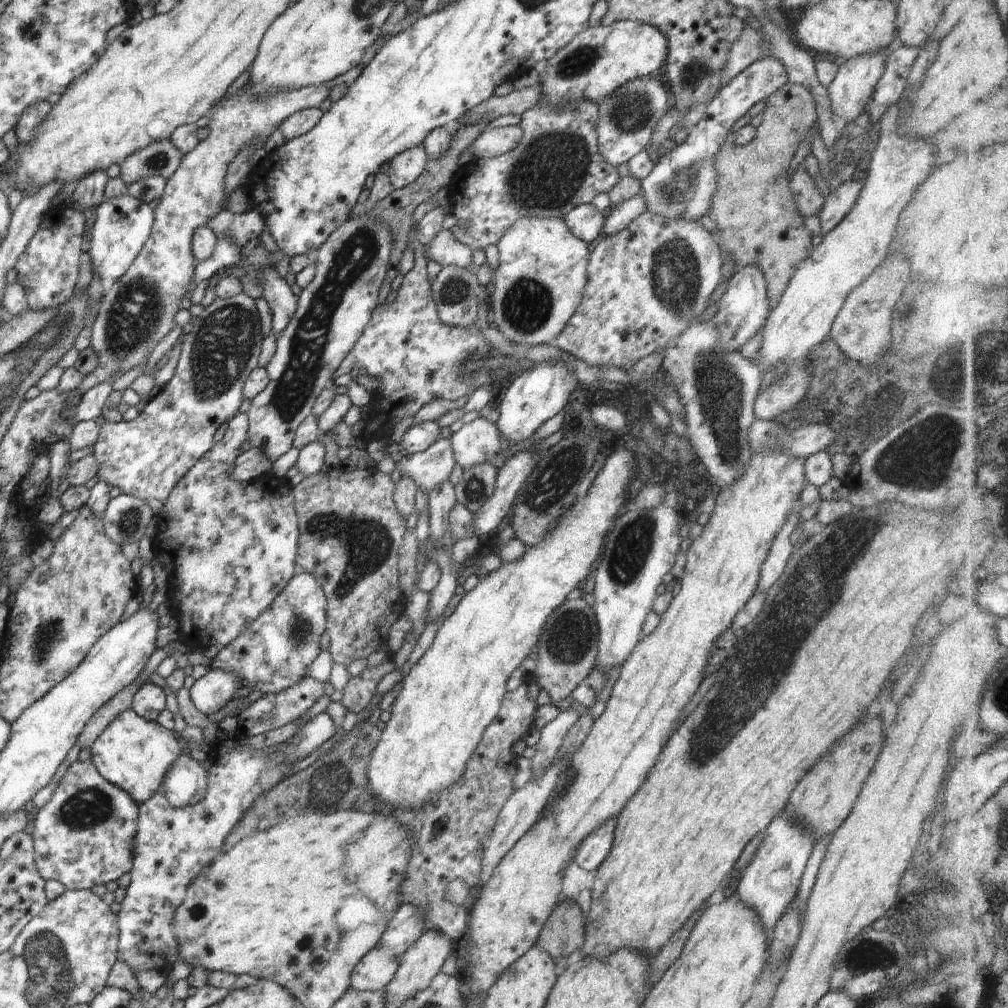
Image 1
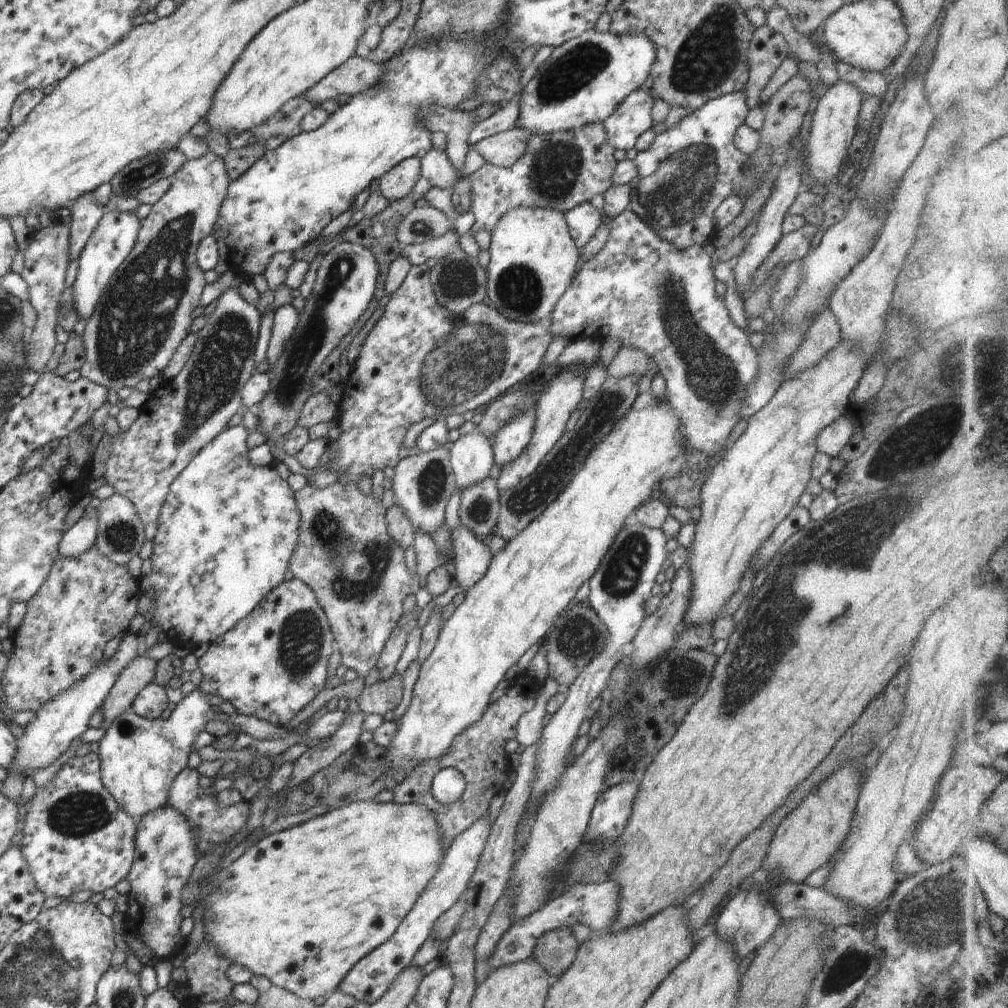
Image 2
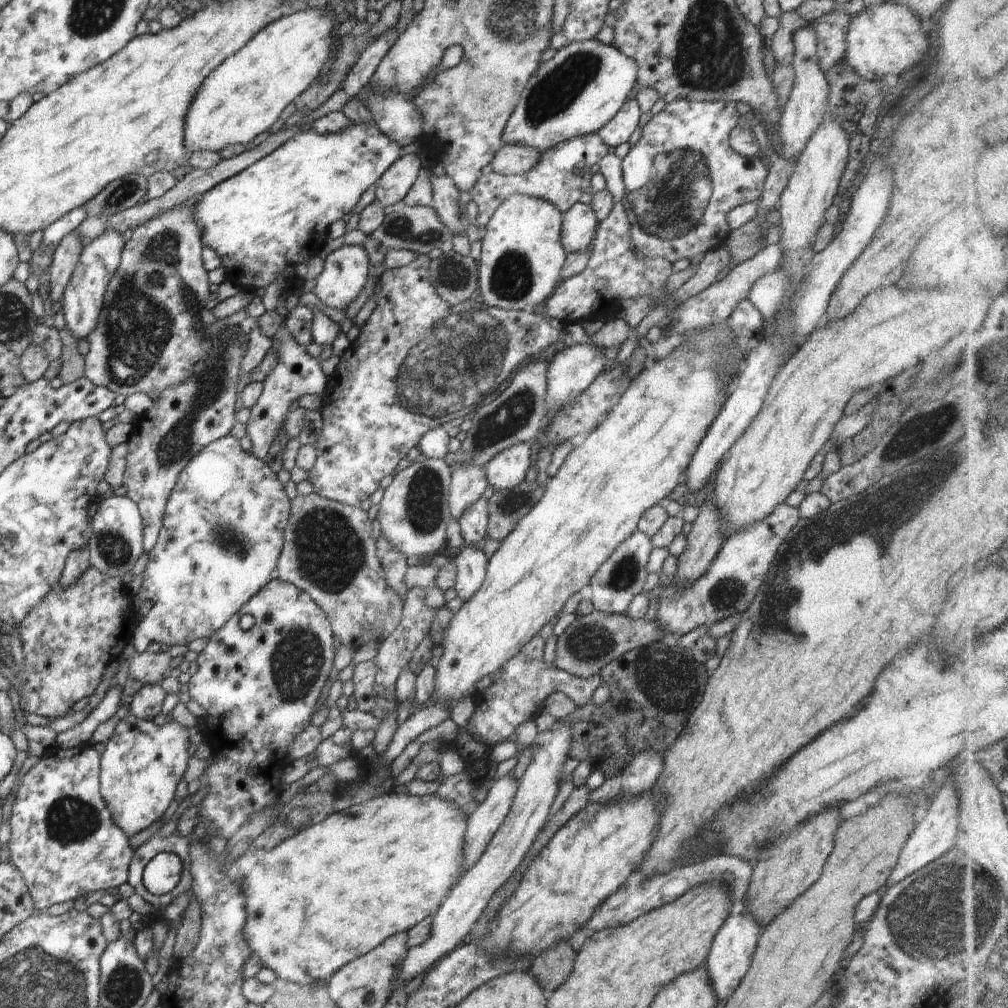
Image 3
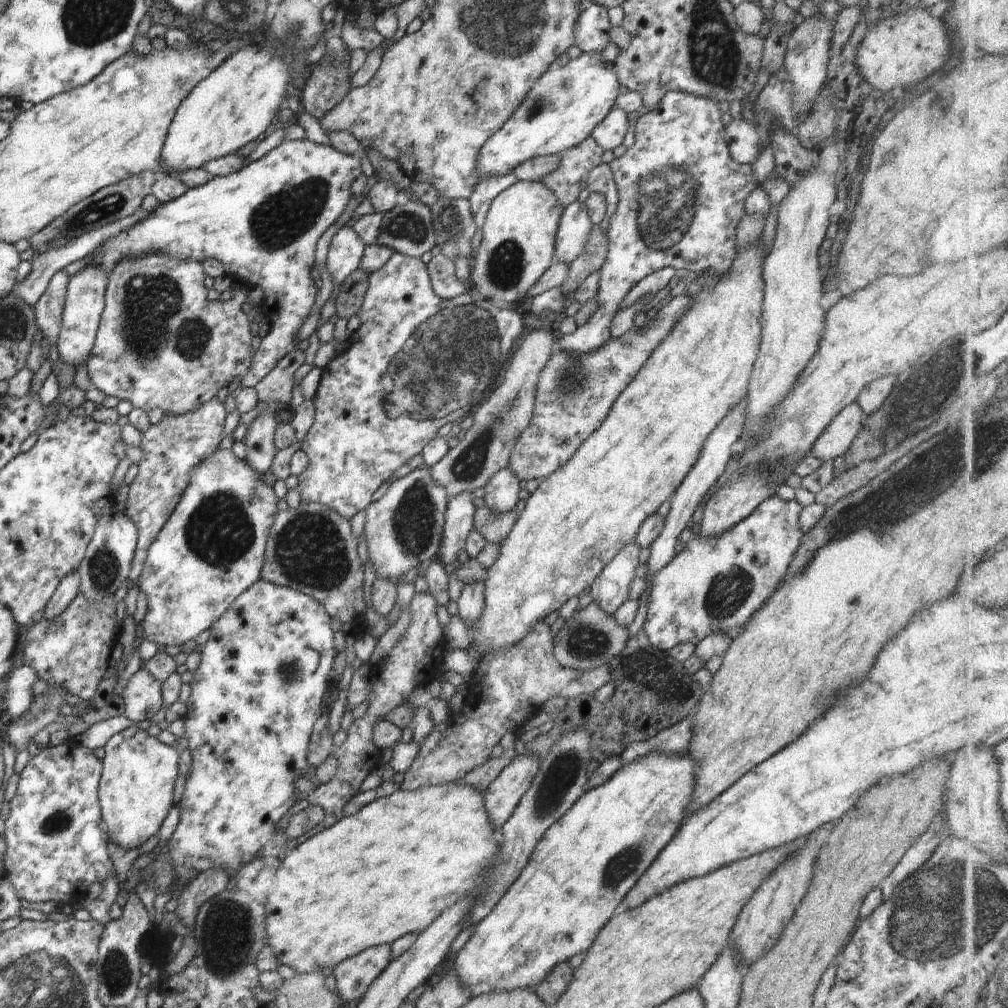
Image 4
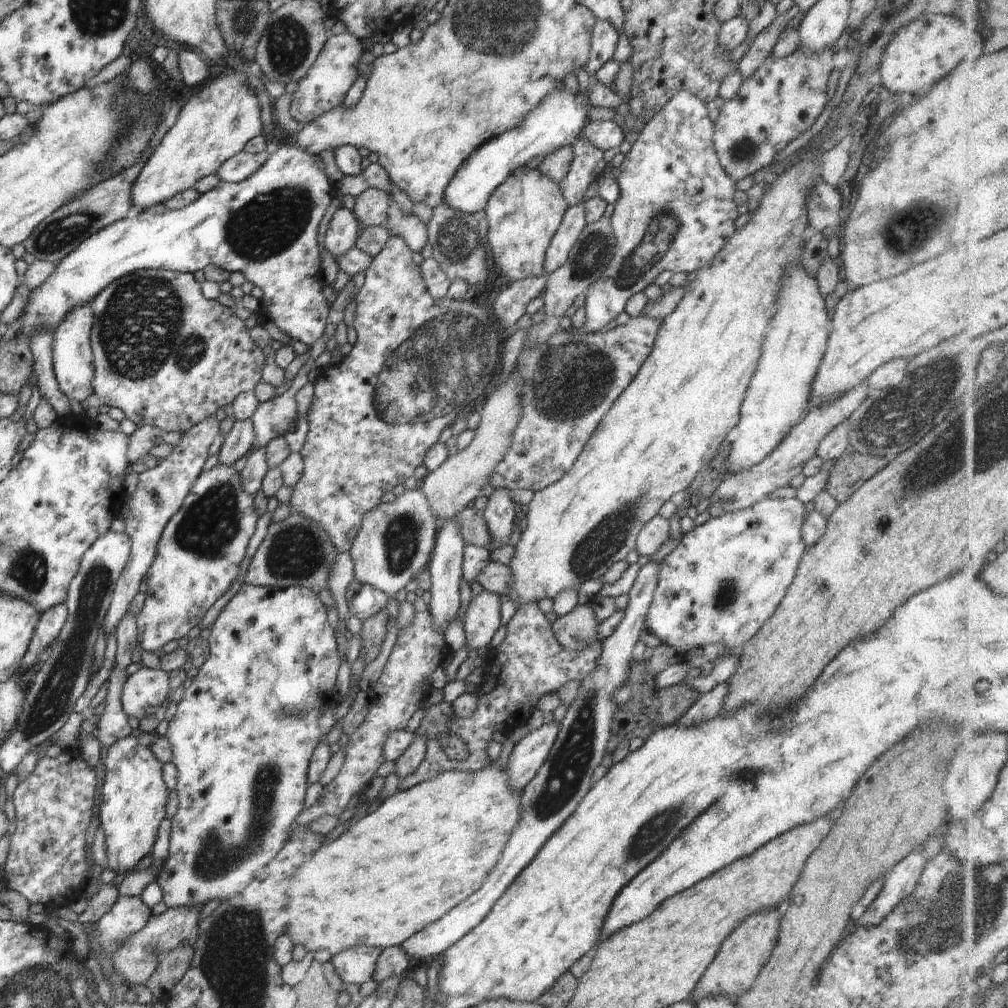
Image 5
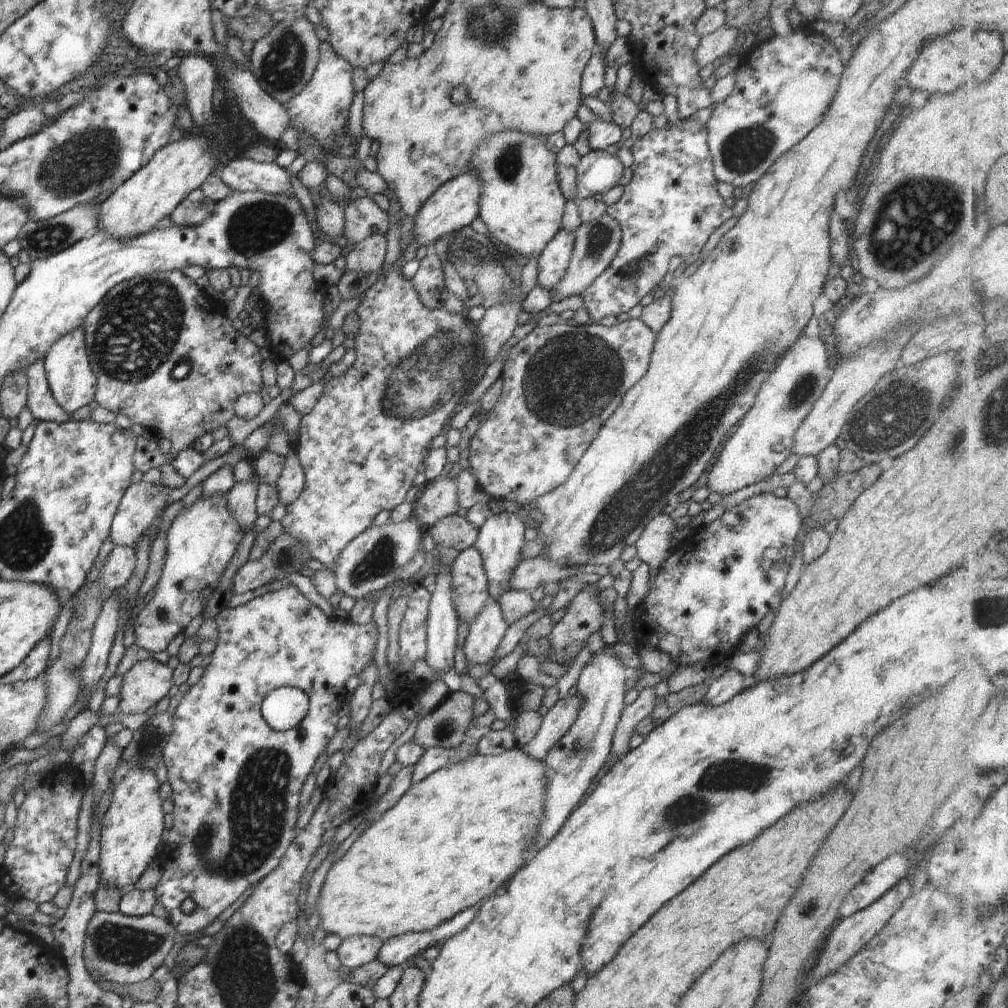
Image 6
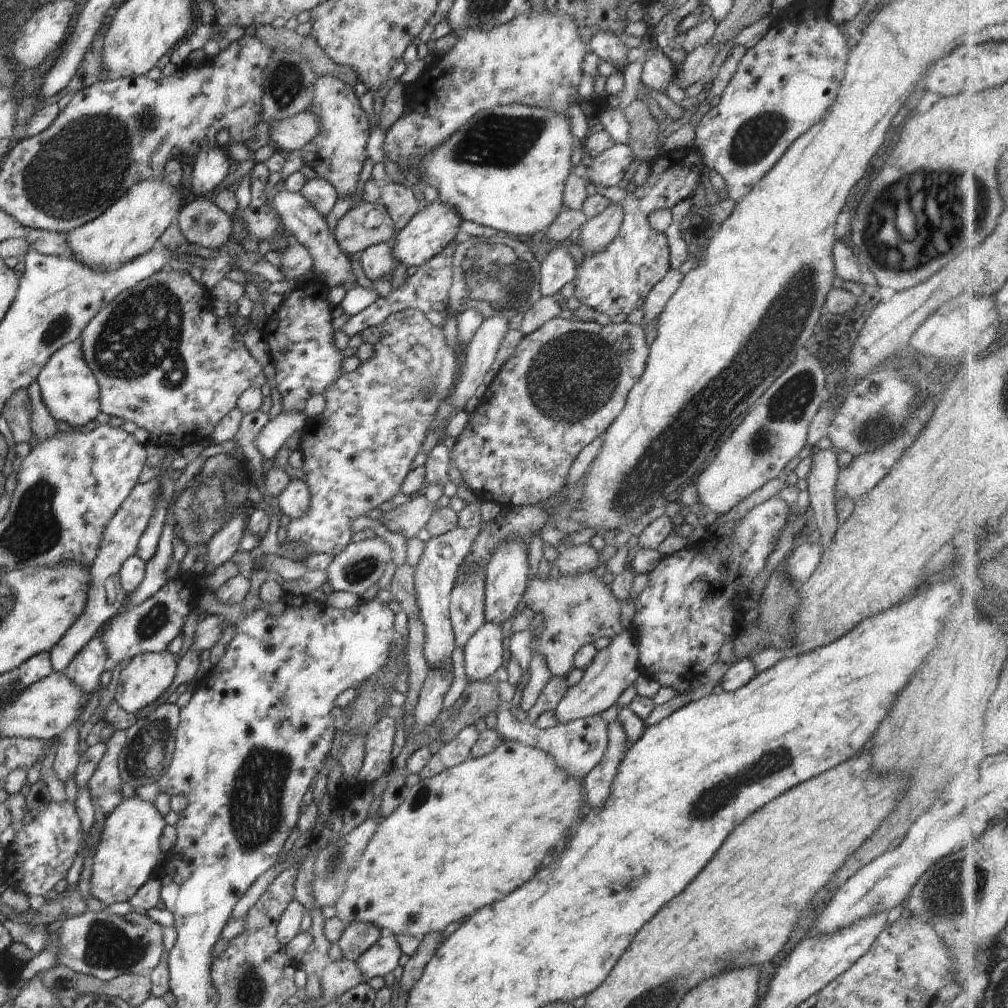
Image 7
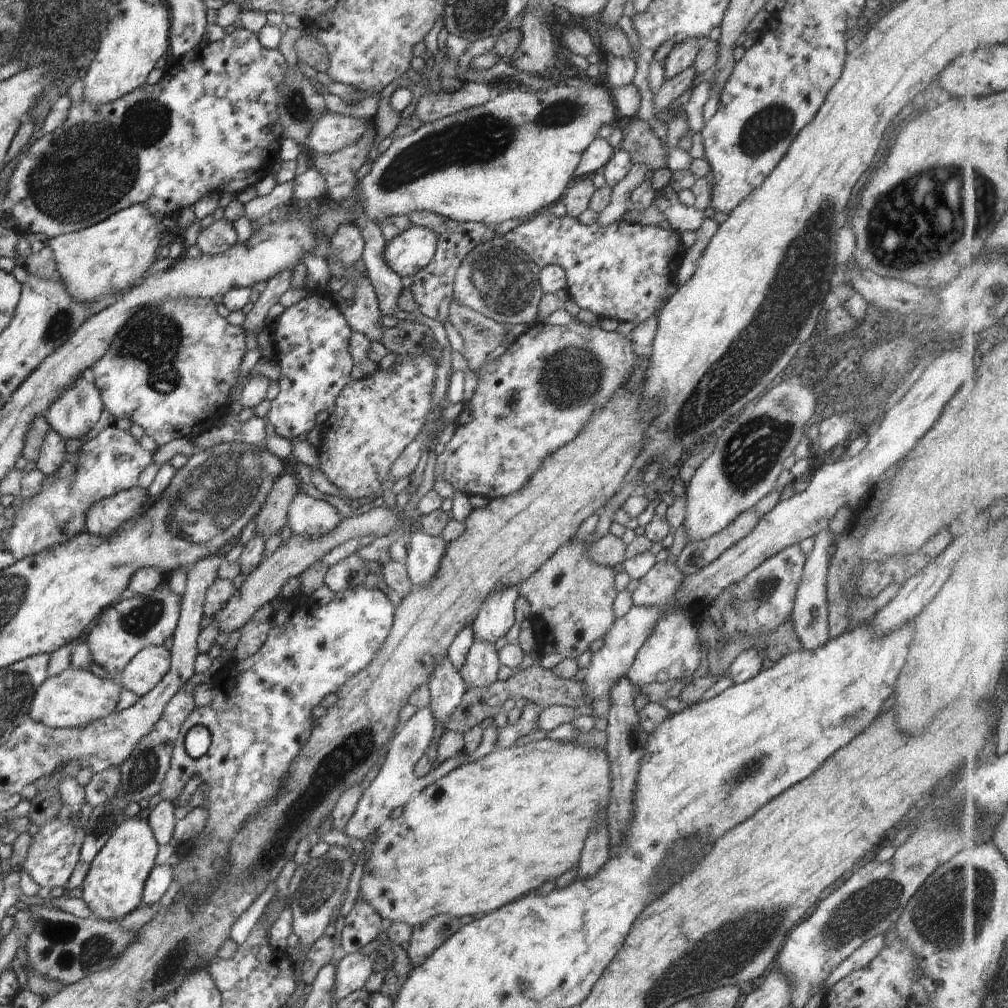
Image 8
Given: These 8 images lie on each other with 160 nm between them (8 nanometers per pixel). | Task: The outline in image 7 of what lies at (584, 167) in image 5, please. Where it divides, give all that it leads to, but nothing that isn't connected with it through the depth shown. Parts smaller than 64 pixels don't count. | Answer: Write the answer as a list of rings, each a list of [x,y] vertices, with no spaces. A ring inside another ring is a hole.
[[[615,143],[612,148],[592,159],[590,167],[586,167],[588,178],[599,191],[602,188],[614,188],[624,178],[633,159],[635,154],[630,146]]]

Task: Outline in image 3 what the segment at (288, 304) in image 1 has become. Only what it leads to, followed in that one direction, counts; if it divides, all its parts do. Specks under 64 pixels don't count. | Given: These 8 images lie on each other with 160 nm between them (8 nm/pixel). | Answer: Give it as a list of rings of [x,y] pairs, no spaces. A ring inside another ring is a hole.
[[[287,319],[282,322],[278,332],[272,337],[272,346],[274,346],[274,368],[263,381],[264,390],[258,402],[251,409],[251,416],[246,423],[247,436],[252,441],[250,453],[264,462],[270,446],[278,430],[282,428],[284,416],[294,400],[299,400],[302,396],[312,394],[312,396],[323,395],[327,388],[328,377],[322,372],[320,362],[308,354],[306,347],[301,346],[292,336],[286,326]]]

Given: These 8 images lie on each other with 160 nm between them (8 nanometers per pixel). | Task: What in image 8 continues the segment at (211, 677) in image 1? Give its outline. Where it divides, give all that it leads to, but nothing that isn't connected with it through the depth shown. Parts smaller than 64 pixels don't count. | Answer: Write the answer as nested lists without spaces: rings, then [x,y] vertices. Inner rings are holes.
[[[136,818],[126,819],[109,836],[104,848],[91,862],[84,877],[82,900],[94,914],[92,917],[103,921],[120,922],[127,914],[141,906],[143,890],[158,854],[159,844],[152,834],[147,820]]]

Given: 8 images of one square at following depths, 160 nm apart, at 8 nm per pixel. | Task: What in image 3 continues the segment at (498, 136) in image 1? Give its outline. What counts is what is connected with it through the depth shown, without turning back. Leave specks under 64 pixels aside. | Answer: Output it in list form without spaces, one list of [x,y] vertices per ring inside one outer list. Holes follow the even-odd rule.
[[[502,144],[490,162],[494,172],[507,176],[523,174],[540,161],[541,152],[532,146]]]

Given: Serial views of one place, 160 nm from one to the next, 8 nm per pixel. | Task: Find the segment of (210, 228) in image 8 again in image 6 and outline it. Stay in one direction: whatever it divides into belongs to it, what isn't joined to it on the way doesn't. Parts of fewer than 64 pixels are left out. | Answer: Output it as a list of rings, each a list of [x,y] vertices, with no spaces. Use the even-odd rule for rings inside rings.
[[[202,189],[193,190],[184,200],[177,203],[169,216],[174,225],[194,227],[202,224],[208,216],[215,212],[215,202],[208,198]]]

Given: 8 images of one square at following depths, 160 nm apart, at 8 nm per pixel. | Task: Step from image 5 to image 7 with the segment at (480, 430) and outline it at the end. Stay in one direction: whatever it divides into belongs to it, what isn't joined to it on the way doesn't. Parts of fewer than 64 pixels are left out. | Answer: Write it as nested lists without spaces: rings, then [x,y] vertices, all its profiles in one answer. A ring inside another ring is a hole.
[[[420,496],[384,512],[380,521],[384,528],[394,534],[417,537],[420,532],[425,531],[426,523],[438,508],[440,506],[437,502],[429,503],[424,496]]]

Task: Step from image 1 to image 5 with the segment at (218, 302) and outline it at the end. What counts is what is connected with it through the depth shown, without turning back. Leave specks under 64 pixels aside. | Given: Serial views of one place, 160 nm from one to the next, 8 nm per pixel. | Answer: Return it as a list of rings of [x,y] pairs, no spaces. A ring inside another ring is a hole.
[[[210,417],[183,432],[180,443],[172,446],[171,454],[161,459],[159,465],[140,473],[136,490],[132,494],[127,494],[129,510],[123,513],[126,524],[124,533],[130,537],[131,553],[128,564],[115,582],[111,603],[101,624],[108,637],[129,611],[134,596],[142,590],[141,582],[153,563],[162,531],[170,518],[178,512],[186,496],[191,493],[195,480],[201,475],[200,470],[209,457],[208,447],[219,434],[219,426],[220,423],[215,417]]]

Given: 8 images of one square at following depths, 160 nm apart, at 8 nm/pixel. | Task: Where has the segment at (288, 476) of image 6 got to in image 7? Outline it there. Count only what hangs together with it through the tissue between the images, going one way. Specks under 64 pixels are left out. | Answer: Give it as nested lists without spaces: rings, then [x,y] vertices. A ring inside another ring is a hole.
[[[291,479],[277,499],[282,514],[290,516],[291,520],[305,517],[311,507],[309,486],[301,480]]]

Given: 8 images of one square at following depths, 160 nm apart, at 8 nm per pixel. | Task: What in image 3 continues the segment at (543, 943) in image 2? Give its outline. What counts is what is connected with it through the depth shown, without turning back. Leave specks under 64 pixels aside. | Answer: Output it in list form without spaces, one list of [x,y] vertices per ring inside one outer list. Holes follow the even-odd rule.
[[[560,941],[532,958],[530,975],[543,990],[554,991],[566,982],[573,969],[576,952],[569,942]]]

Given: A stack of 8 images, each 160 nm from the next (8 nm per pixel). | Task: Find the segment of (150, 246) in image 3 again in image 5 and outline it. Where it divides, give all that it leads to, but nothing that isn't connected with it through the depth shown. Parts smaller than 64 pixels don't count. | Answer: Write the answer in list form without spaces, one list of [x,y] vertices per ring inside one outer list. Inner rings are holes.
[[[137,270],[111,282],[90,305],[95,318],[90,335],[95,370],[93,392],[100,404],[120,408],[138,427],[152,425],[163,431],[186,432],[214,417],[218,409],[232,404],[240,393],[252,391],[262,380],[264,351],[250,338],[244,320],[217,300],[208,300],[203,295],[194,273]],[[184,346],[182,360],[188,360],[188,364],[180,366],[178,352]]]

